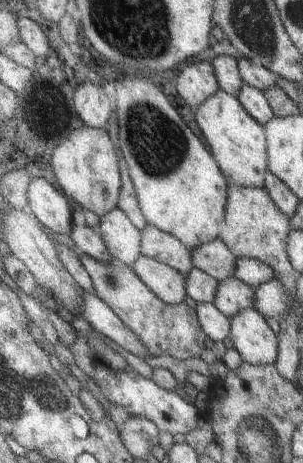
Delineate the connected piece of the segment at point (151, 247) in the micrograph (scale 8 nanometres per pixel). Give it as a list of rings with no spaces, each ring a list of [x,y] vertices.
[[[148,223],[141,229],[141,255],[168,264],[185,275],[193,267],[188,246]]]

